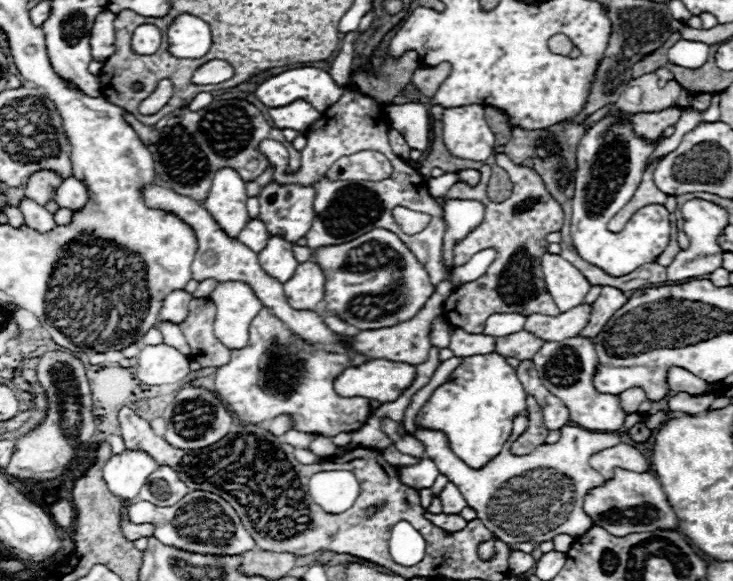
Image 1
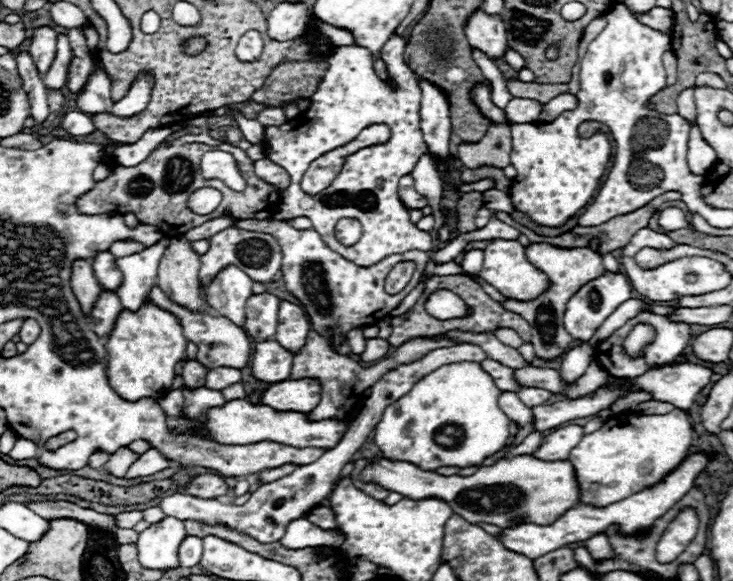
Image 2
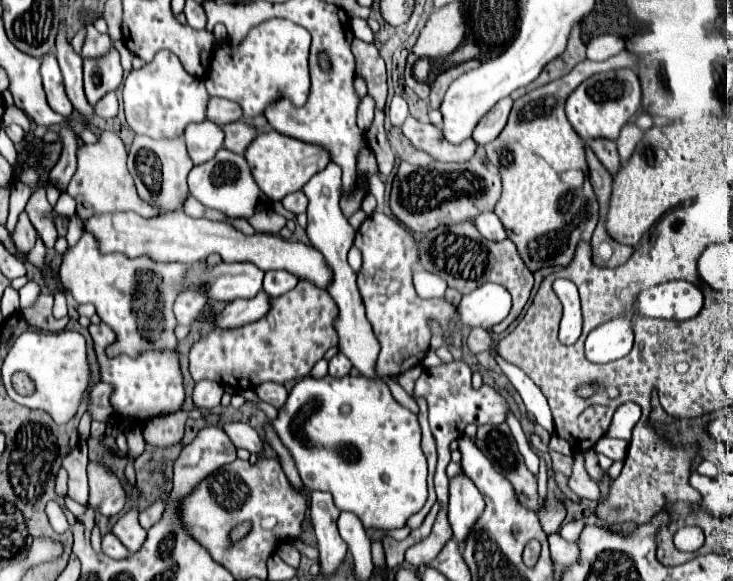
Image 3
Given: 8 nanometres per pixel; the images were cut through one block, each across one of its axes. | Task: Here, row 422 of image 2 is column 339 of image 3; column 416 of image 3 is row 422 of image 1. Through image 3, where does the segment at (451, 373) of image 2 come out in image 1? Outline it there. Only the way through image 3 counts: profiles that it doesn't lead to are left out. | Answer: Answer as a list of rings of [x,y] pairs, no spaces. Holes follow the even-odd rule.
[[[492,352],[486,356],[476,354],[464,358],[464,362],[450,374],[448,382],[434,390],[416,416],[416,422],[424,428],[448,432],[454,452],[464,458],[468,466],[482,468],[494,454],[500,452],[512,432],[514,416],[524,410],[526,392],[516,378],[516,370],[506,364],[504,356]]]

